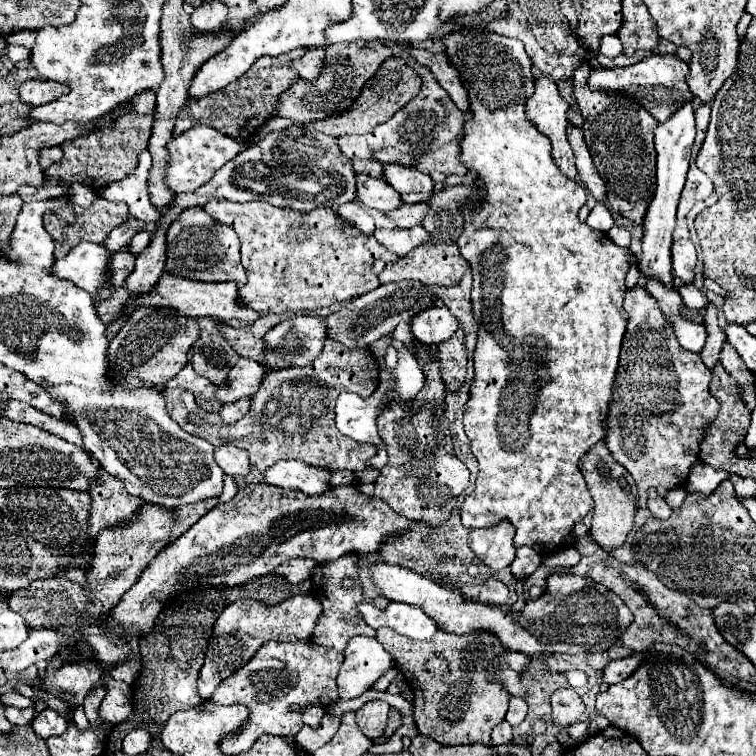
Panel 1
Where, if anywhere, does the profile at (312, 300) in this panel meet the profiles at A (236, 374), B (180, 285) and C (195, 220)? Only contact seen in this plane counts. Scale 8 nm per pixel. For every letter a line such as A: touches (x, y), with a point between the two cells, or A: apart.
A: apart
B: touches (247, 304)
C: touches (237, 238)

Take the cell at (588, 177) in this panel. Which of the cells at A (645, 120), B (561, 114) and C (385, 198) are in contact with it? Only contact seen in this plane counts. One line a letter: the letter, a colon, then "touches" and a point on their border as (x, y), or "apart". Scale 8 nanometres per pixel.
A: touches (593, 162)
B: touches (572, 149)
C: apart

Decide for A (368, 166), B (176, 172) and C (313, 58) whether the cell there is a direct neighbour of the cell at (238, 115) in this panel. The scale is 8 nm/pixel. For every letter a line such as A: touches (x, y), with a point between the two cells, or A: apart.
A: apart
B: touches (215, 128)
C: touches (292, 62)

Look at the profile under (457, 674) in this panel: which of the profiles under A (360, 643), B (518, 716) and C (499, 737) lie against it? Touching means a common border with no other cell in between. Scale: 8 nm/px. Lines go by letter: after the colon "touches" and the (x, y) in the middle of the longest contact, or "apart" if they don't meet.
A: touches (385, 649)
B: touches (507, 707)
C: touches (492, 730)

